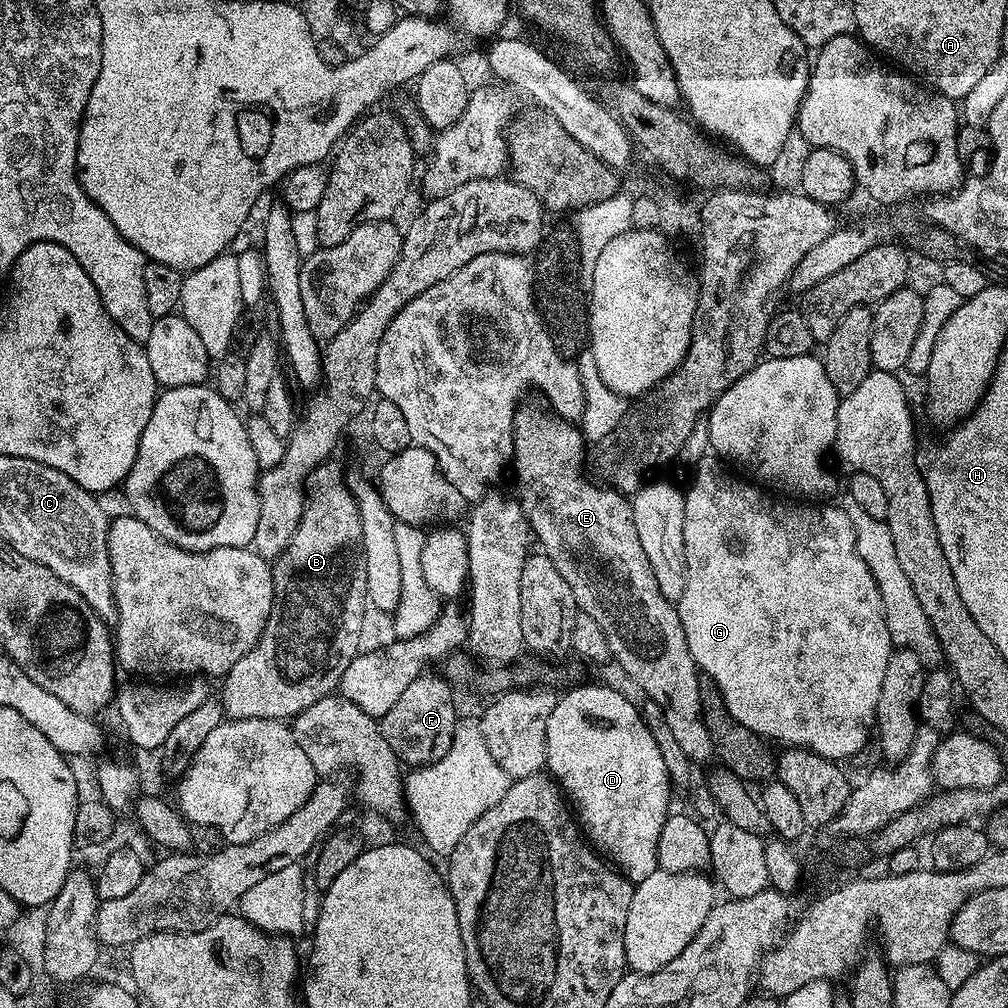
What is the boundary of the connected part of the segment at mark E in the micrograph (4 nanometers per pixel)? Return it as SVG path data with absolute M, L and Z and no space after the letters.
M520 406L516 409L514 426L512 427L512 459L510 461L510 468L511 471L516 471L516 492L520 495L518 505L524 512L524 518L528 522L529 529L534 533L535 539L536 536L540 539L540 544L544 547L541 548L543 555L548 556L550 562L554 562L554 566L558 566L558 574L562 574L562 578L566 578L566 586L570 586L570 590L574 594L577 609L586 613L590 618L594 618L594 622L598 622L598 627L602 630L602 634L606 634L606 643L610 646L610 654L614 664L617 664L645 692L643 695L647 699L658 702L658 706L662 706L662 714L666 718L666 726L670 726L671 732L674 733L674 739L678 741L678 746L682 746L682 754L686 754L689 760L693 762L713 759L714 741L711 734L708 733L708 727L704 721L704 701L702 699L702 691L700 692L702 676L697 669L696 663L690 658L677 605L673 601L666 599L658 590L658 582L654 582L654 570L650 570L650 562L646 558L646 550L642 550L642 542L638 542L638 530L634 530L634 518L632 517L632 506L629 497L625 493L616 491L611 486L601 486L599 483L596 483L597 485L591 484L584 477L584 464L586 468L584 445L586 445L586 439L584 433L580 431L575 423L566 421L555 414L543 416L536 408L524 407Z

